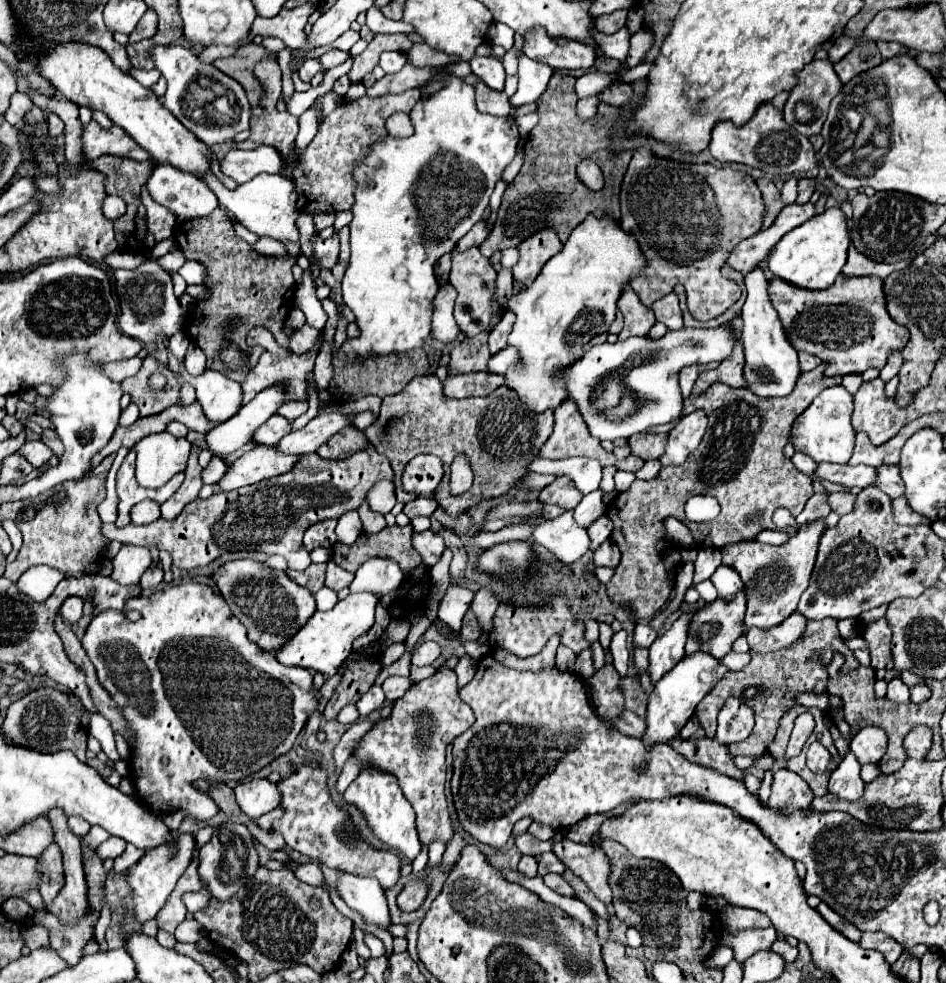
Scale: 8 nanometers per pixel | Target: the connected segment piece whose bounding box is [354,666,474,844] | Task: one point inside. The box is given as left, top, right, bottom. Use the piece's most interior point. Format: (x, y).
(411, 744)

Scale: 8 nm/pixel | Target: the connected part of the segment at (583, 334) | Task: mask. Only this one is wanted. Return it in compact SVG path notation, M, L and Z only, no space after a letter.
M590 214L578 226L578 230L570 234L562 252L558 252L554 258L546 262L536 282L510 298L508 308L516 314L516 322L508 338L508 344L518 350L520 364L510 366L504 378L506 378L506 386L518 394L518 398L528 406L528 410L540 414L548 408L556 410L564 400L568 400L564 378L558 378L558 374L568 366L572 366L574 362L578 362L578 358L582 358L584 344L588 344L594 336L608 330L608 326L616 316L618 310L616 302L622 294L624 284L628 284L630 278L644 268L646 268L646 258L638 250L638 242L634 240L634 236L626 234L618 222L610 218L596 218Z

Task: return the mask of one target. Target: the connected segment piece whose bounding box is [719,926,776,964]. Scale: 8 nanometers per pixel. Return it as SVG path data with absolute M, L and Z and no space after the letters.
M770 926L768 930L750 928L750 930L740 930L736 934L724 932L719 939L719 944L730 946L734 950L734 960L742 964L752 954L760 950L770 950L774 940L776 940L776 930Z

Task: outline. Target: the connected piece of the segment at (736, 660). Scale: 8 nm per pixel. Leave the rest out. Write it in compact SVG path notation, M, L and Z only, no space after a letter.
M728 652L722 664L728 666L728 670L742 670L750 662L750 654L738 654L738 652Z

